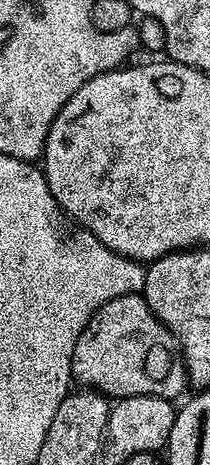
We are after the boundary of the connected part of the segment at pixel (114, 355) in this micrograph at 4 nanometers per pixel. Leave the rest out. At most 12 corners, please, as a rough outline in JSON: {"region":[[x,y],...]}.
{"region":[[140,293],[97,307],[72,375],[112,399],[190,385]]}

